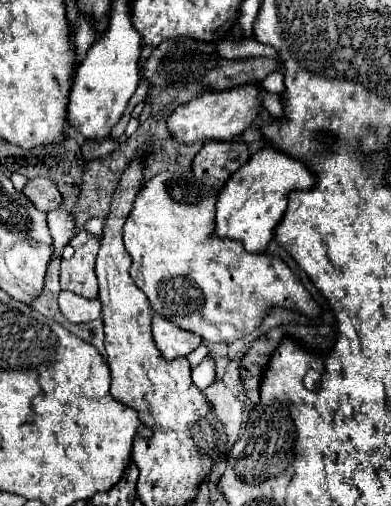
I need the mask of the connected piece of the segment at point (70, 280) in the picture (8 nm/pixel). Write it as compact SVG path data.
M85 230L76 234L70 241L74 248L74 255L70 259L62 259L60 263L60 288L80 294L84 298L96 299L98 297L98 281L95 274L96 256L99 250L99 240L88 234Z

